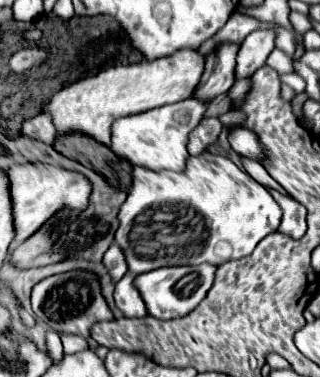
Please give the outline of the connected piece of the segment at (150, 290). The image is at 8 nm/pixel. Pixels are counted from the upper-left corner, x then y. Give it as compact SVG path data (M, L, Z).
M202 263L196 267L160 267L154 269L150 273L142 273L140 277L134 279L134 287L140 291L148 315L156 317L156 319L178 319L188 315L210 291L212 283L214 283L214 273L216 267L210 263Z

